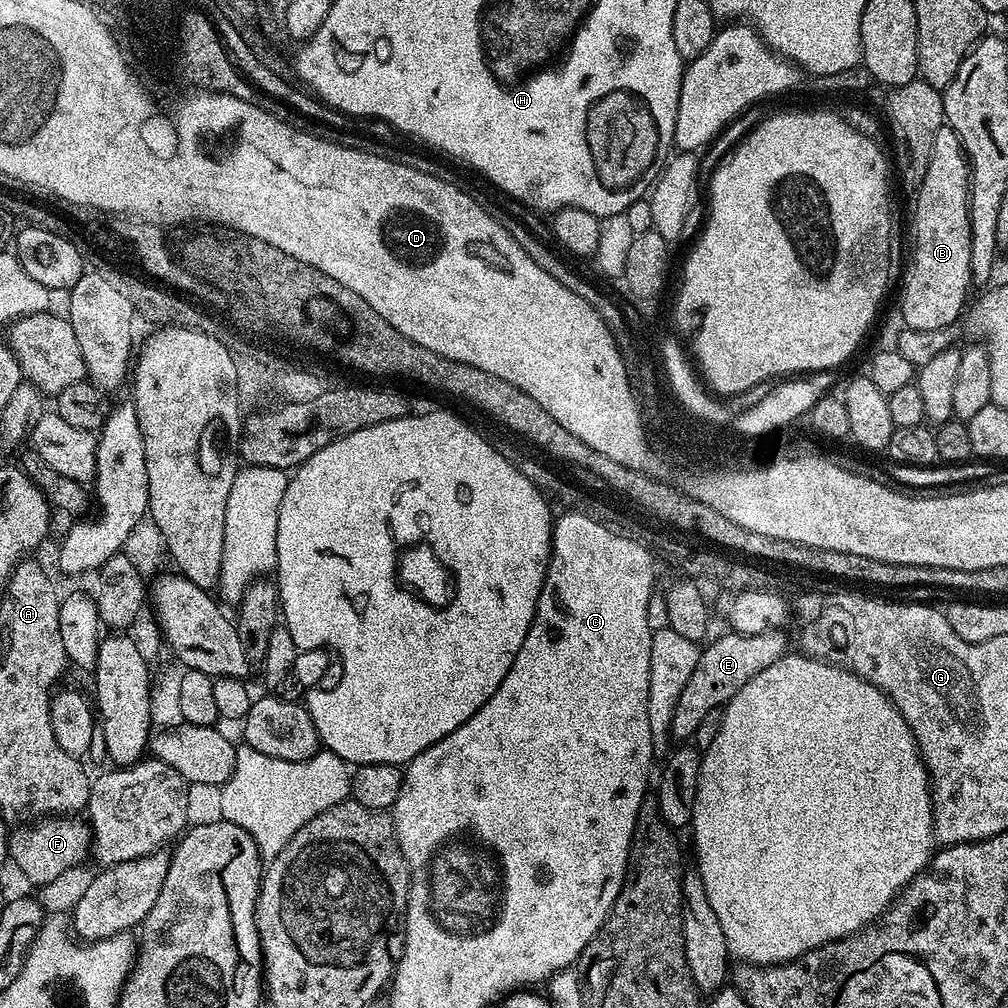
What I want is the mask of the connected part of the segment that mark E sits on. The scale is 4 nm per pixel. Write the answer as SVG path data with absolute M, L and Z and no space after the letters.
M783 631L763 632L762 634L754 634L753 636L741 636L739 634L727 634L728 636L720 636L708 649L700 652L697 666L694 668L694 674L690 676L689 682L682 689L682 698L678 698L678 706L674 706L674 718L672 719L671 735L677 736L680 742L687 741L687 736L692 736L704 724L704 719L711 714L712 711L723 709L730 698L734 698L734 694L738 694L738 690L742 690L742 686L746 686L746 682L750 682L750 678L754 678L754 674L762 674L762 670L766 670L766 666L770 666L774 662L778 662L778 658L782 658L789 651L788 640L784 637Z

